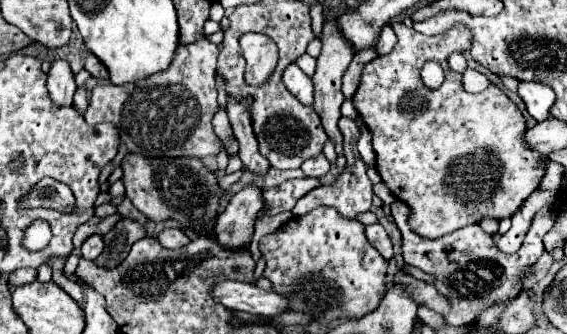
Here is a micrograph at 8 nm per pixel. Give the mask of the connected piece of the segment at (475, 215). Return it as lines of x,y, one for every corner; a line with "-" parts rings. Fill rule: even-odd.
393,20
391,28
397,36
397,44
387,56
379,56
365,64
361,84
353,96
353,106
373,136
377,172
391,194
411,208
411,230
423,238
439,238
457,228
479,224
483,218
511,218
529,198
529,194
539,188
545,174
543,160
547,156
531,150
525,144
523,136
527,122
519,108
505,96
505,92
491,84
481,94
469,94
463,90
461,74
449,68
447,58
453,52
469,50
473,40
469,28
457,24
451,30
435,36
419,34
399,20
-
427,60
435,60
445,68
445,82
435,92
427,90
419,76
421,66

